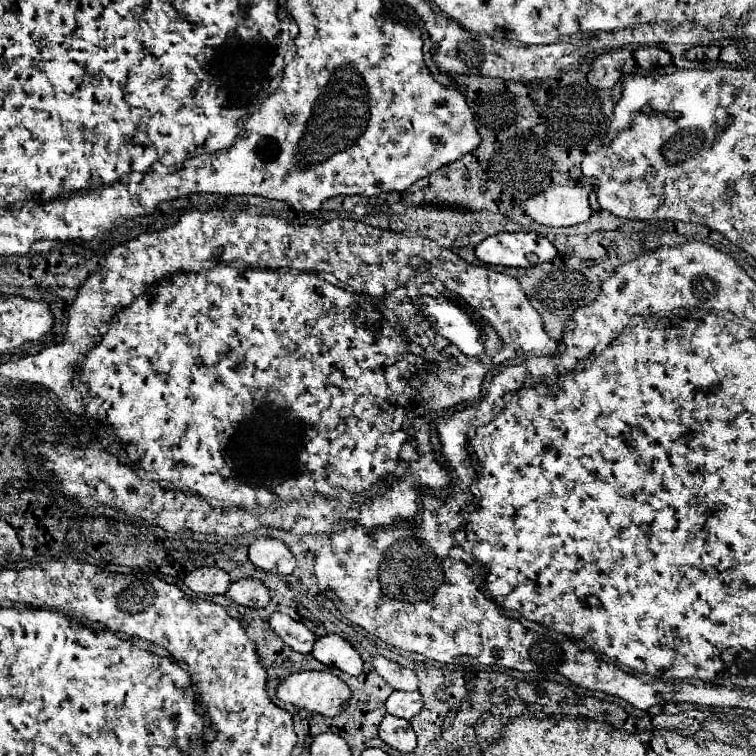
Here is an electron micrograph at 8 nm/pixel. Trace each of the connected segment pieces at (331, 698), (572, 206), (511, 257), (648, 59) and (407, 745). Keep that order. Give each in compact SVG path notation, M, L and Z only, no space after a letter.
M297 672L279 684L277 698L283 700L285 704L293 704L309 712L317 712L323 716L337 716L343 710L343 704L349 702L351 690L341 678L337 678L331 672Z
M551 186L531 198L527 198L521 204L521 210L535 220L537 224L543 226L575 226L581 222L587 222L591 216L591 208L589 208L589 192L593 190L593 186Z
M499 232L475 246L475 256L483 264L499 266L535 266L553 260L555 246L535 232Z
M641 46L633 56L635 56L635 62L647 70L655 66L667 66L671 62L671 54L657 46Z
M387 714L383 718L381 728L379 728L379 738L387 746L391 746L403 754L411 752L417 746L417 736L415 736L411 724L407 720L401 720L401 718L391 716L391 714Z

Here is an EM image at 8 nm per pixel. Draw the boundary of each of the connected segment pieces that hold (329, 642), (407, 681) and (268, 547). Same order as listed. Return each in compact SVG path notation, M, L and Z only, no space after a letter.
M327 634L317 638L313 646L313 656L325 666L337 666L341 672L359 676L363 672L363 660L359 652L341 636Z
M373 656L373 666L379 672L379 676L395 690L417 690L417 676L413 670L407 670L383 656Z
M261 536L249 546L249 560L261 570L273 574L291 574L295 570L295 556L277 538Z

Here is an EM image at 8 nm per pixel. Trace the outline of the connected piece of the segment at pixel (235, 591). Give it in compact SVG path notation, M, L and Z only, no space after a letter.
M253 578L233 582L225 592L225 596L229 596L237 604L253 606L253 608L265 608L271 604L269 588L261 580L253 580Z

